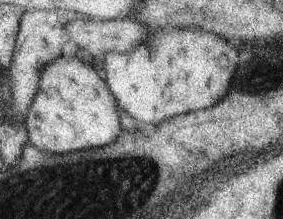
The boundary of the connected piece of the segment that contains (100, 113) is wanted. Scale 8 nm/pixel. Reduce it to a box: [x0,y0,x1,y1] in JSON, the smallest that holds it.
[23,51,122,155]

